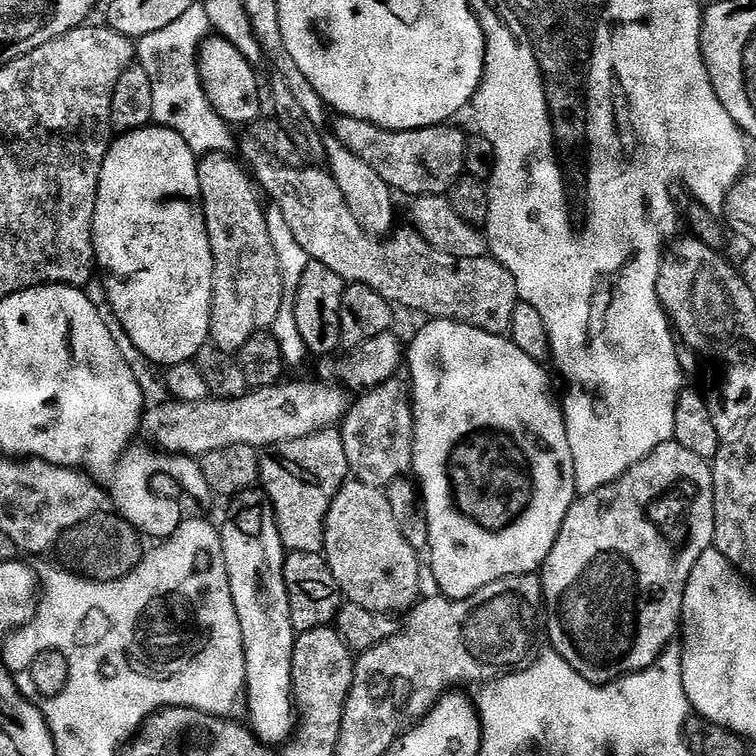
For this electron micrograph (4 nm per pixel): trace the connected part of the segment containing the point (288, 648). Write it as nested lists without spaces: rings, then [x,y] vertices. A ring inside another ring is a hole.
[[[261,499],[261,504],[252,504],[249,508],[244,508],[236,516],[236,521],[233,524],[223,525],[222,535],[224,537],[224,557],[228,563],[228,577],[230,578],[230,586],[232,587],[232,597],[234,598],[234,606],[238,610],[238,618],[242,622],[242,638],[244,639],[244,653],[246,654],[246,700],[248,696],[248,712],[250,714],[249,725],[252,731],[268,746],[273,744],[280,744],[286,741],[292,730],[295,731],[296,722],[294,726],[294,710],[295,694],[296,694],[296,669],[295,669],[295,652],[298,647],[297,630],[292,624],[292,611],[290,610],[290,598],[288,597],[288,587],[286,586],[286,578],[284,577],[284,557],[286,549],[280,531],[278,530],[278,522],[276,521],[276,511],[272,508],[271,500]]]

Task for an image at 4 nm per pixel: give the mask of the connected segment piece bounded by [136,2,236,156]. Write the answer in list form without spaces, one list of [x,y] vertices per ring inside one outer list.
[[[197,2],[177,21],[170,22],[169,26],[161,31],[139,37],[136,44],[137,57],[153,76],[153,123],[182,135],[197,156],[212,152],[229,153],[234,150],[232,148],[236,144],[231,125],[216,112],[200,76],[199,57],[196,53],[203,48],[212,29],[209,11],[202,2]]]

